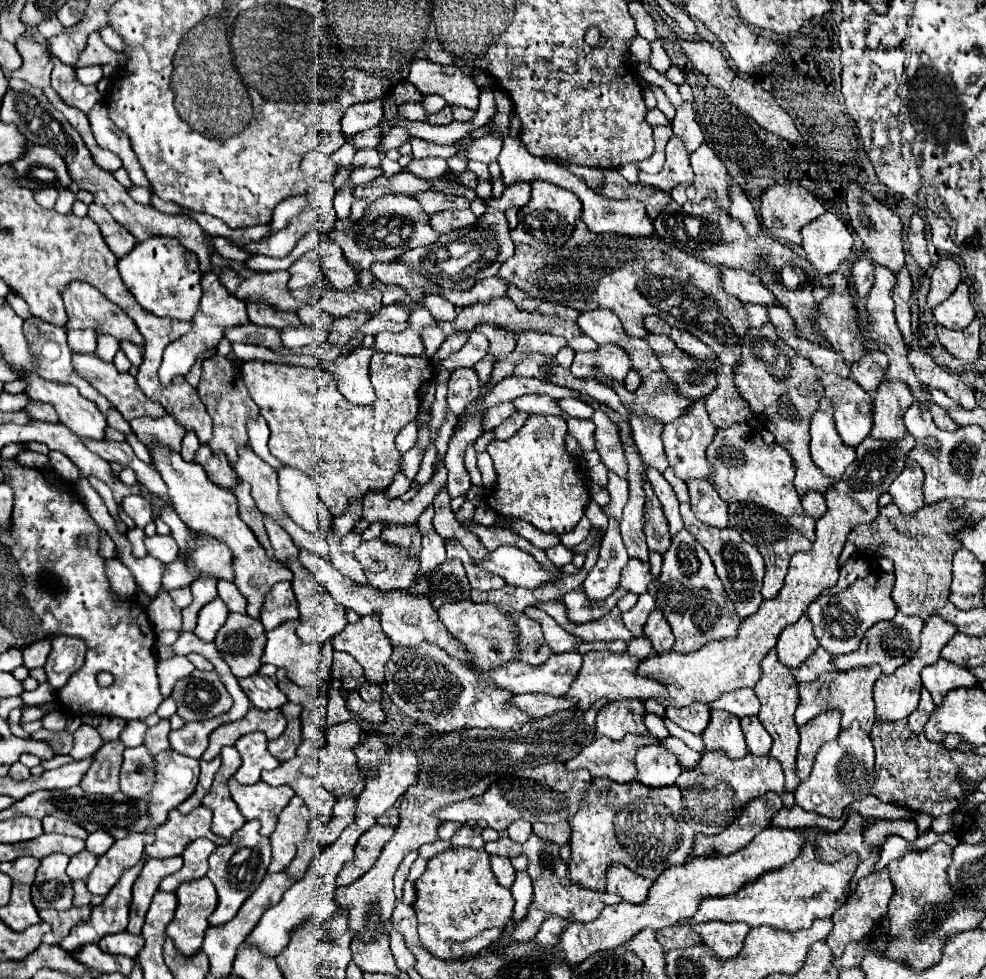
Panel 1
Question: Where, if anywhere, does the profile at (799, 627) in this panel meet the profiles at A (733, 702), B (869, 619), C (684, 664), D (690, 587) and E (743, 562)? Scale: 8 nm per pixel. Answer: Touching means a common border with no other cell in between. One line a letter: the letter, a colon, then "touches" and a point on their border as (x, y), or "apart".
A: apart
B: touches (813, 629)
C: touches (785, 627)
D: apart
E: apart

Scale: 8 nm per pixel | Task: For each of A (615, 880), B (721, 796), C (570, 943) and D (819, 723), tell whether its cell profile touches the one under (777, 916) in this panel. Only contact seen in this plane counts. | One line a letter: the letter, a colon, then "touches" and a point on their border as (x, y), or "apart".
A: apart
B: apart
C: touches (746, 881)
D: apart

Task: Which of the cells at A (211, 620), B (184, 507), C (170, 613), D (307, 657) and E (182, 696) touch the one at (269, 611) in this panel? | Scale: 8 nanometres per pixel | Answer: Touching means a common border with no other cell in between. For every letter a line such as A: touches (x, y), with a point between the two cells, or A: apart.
A: apart
B: touches (267, 594)
C: apart
D: touches (281, 623)
E: apart

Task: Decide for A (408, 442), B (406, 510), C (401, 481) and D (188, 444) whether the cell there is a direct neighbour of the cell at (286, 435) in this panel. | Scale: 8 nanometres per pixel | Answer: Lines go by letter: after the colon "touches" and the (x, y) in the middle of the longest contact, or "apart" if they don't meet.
A: touches (397, 435)
B: touches (373, 490)
C: touches (393, 479)
D: apart

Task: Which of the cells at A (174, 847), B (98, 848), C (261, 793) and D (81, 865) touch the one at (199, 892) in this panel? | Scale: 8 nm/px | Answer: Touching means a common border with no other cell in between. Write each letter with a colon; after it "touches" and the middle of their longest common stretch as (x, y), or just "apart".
A: apart
B: apart
C: apart
D: apart

